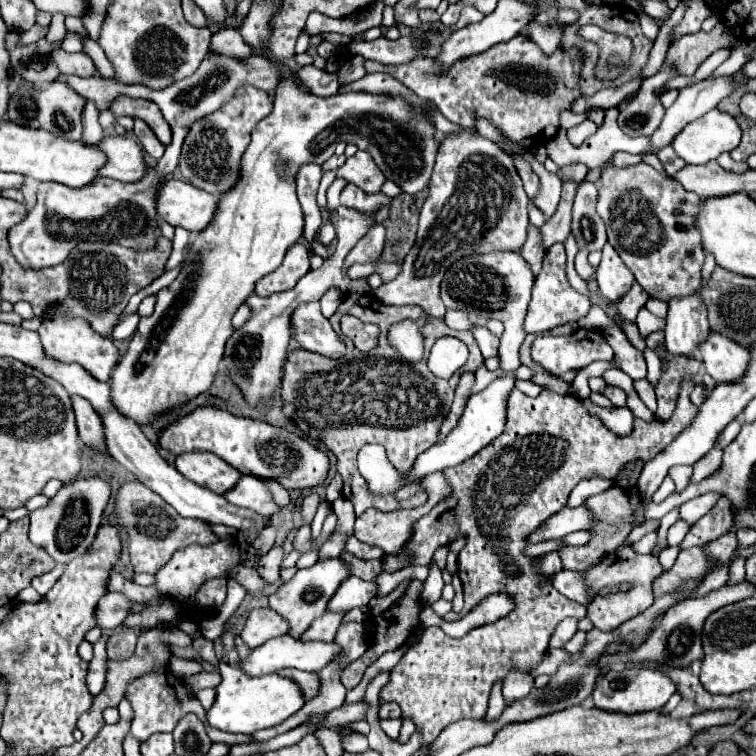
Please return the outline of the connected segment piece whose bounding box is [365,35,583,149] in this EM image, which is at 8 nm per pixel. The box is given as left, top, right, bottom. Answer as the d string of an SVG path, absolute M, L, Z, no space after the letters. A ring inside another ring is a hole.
M523 35L493 45L485 53L457 61L445 75L435 75L435 67L435 61L429 57L417 57L403 65L365 61L367 73L387 73L399 79L419 97L433 101L451 123L473 127L475 117L491 119L507 139L523 149L537 149L551 141L559 129L561 111L571 109L571 103L581 97L579 77L583 53L575 47L557 47L555 53L545 55Z

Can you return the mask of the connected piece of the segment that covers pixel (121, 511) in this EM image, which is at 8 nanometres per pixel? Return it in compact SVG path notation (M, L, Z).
M133 481L125 483L117 495L117 519L127 531L129 537L129 555L135 573L157 573L175 551L185 549L193 543L211 545L219 537L211 531L211 527L197 519L185 519L169 503L165 503L157 493L147 489L143 483Z

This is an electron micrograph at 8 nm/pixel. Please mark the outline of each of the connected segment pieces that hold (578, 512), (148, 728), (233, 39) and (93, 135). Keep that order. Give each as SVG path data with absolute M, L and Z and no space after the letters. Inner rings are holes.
M579 505L575 509L563 509L557 515L553 515L545 525L541 525L529 541L539 543L547 539L563 539L573 531L589 531L593 523L593 513L585 505Z
M161 669L161 671L153 671L153 673L145 673L137 679L133 679L129 685L127 685L127 691L125 691L125 699L131 703L133 707L133 721L131 721L131 733L139 739L139 741L145 741L151 733L157 733L157 731L163 731L163 733L171 733L175 729L175 725L187 715L187 713L195 713L205 729L207 729L207 735L211 737L213 743L229 743L229 745L237 745L237 743L247 743L249 737L247 735L235 735L235 733L227 733L227 731L221 731L221 729L211 729L207 725L207 711L201 707L201 703L197 701L197 697L193 693L189 693L187 685L177 679L169 669Z
M221 27L213 35L209 53L211 51L213 51L213 55L227 55L227 57L235 57L235 59L247 59L255 53L251 47L245 45L241 33L235 29L229 29L229 27Z
M89 101L83 111L83 141L87 145L97 145L101 139L103 139L103 129L99 125L99 109L93 101Z

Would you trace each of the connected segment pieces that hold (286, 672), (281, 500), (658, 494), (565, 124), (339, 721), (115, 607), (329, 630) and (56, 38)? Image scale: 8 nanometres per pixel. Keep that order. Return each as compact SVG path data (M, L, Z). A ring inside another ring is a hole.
M281 669L279 675L293 679L301 687L301 691L305 693L307 699L313 699L319 691L319 677L315 673L307 673L307 671L299 671L299 669Z
M265 481L265 483L269 485L269 489L271 489L273 497L275 497L275 503L279 503L279 505L291 505L289 491L285 491L277 481Z
M667 477L663 483L661 483L661 487L655 491L655 495L653 495L653 501L655 503L661 503L661 501L665 501L671 493L675 491L675 485L673 485L673 481Z
M565 111L563 115L561 115L561 127L563 129L571 129L571 127L575 127L575 125L579 125L581 121L585 121L588 118L589 112L581 113L581 115L577 115L577 113L573 113L573 111Z
M345 703L341 705L339 709L331 711L325 721L321 723L321 727L337 727L337 725L347 725L347 723L353 723L353 721L359 721L363 719L363 713L365 711L365 705L363 703Z
M107 593L97 607L97 621L103 629L115 629L119 623L125 621L125 617L131 613L131 605L135 601L127 599L123 593Z
M325 611L323 617L317 617L311 627L301 635L303 641L333 641L335 633L341 625L345 613L335 613L335 611Z
M55 13L53 15L53 23L51 23L51 31L47 35L49 43L59 43L65 37L65 33L67 33L67 29L65 29L65 23L63 23L63 15Z

